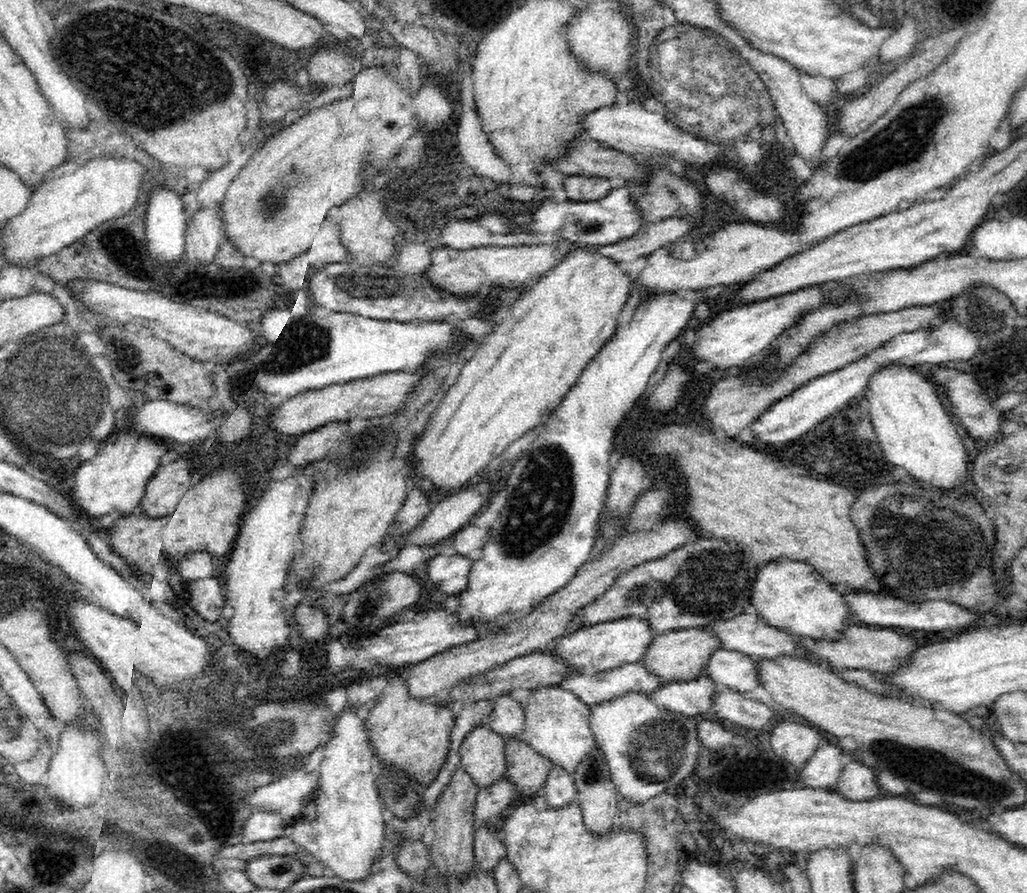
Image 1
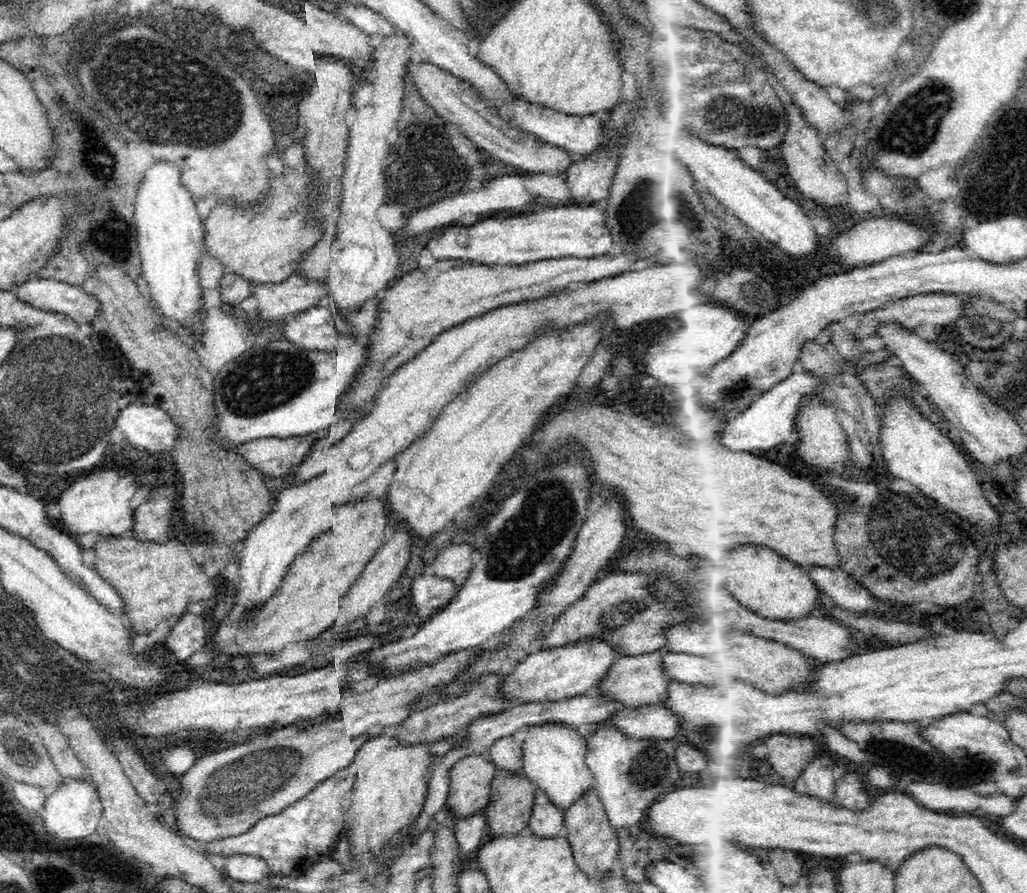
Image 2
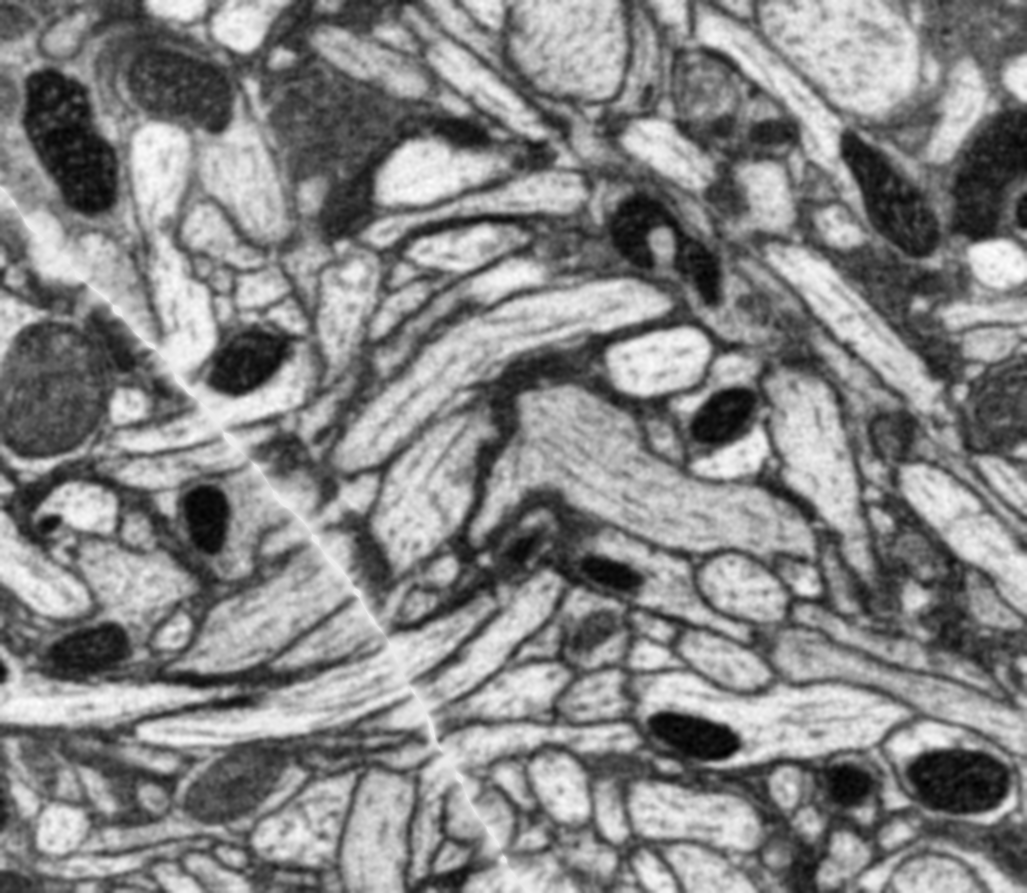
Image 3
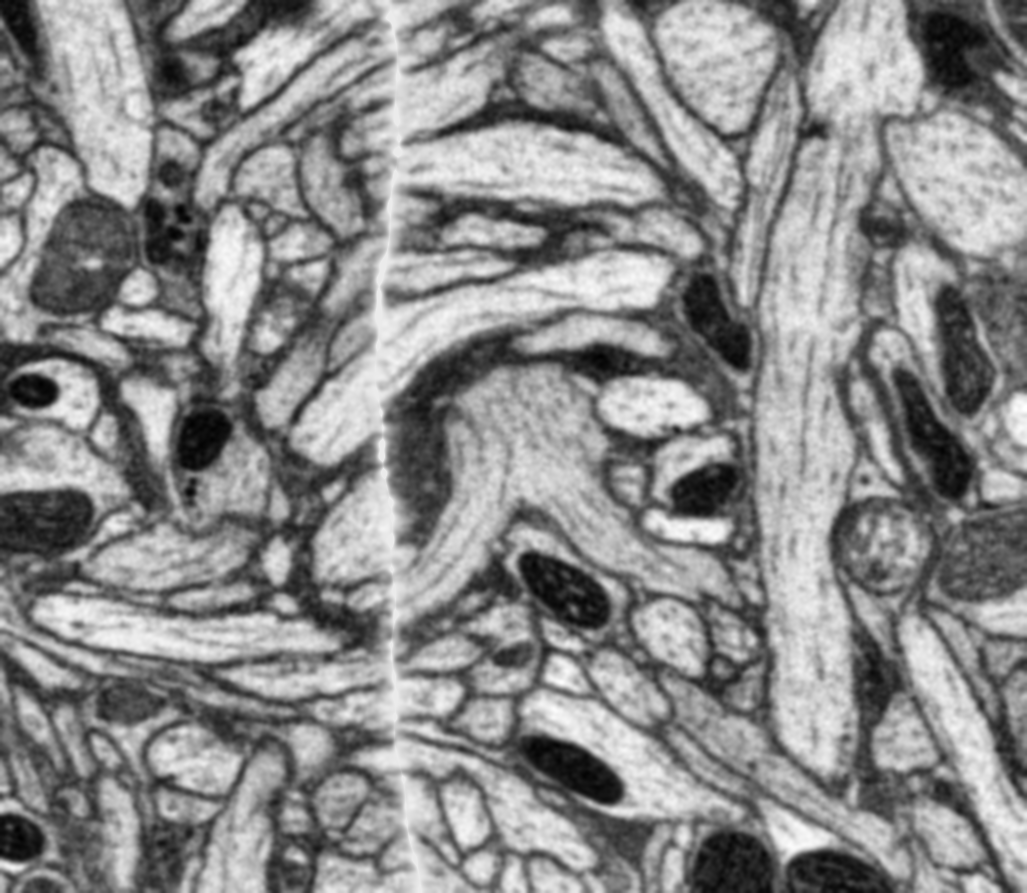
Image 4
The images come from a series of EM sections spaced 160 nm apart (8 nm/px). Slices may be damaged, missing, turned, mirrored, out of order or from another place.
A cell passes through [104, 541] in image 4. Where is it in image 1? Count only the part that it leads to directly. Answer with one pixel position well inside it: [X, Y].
[205, 597]

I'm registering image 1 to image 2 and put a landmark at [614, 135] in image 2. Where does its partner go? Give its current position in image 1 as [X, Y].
[619, 126]

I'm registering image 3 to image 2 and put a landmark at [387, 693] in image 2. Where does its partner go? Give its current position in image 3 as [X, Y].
[393, 700]

